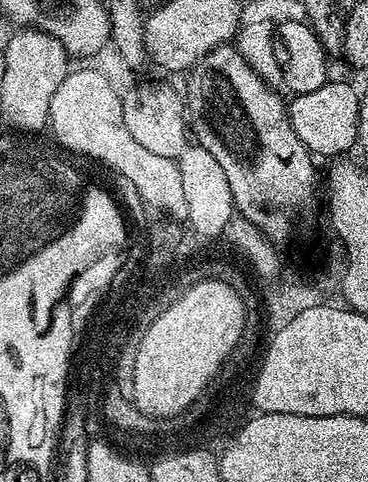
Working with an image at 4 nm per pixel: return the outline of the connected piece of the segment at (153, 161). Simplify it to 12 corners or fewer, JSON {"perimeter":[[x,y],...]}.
{"perimeter":[[95,69],[53,91],[50,132],[129,179],[144,206],[186,218],[174,162],[129,135]]}

